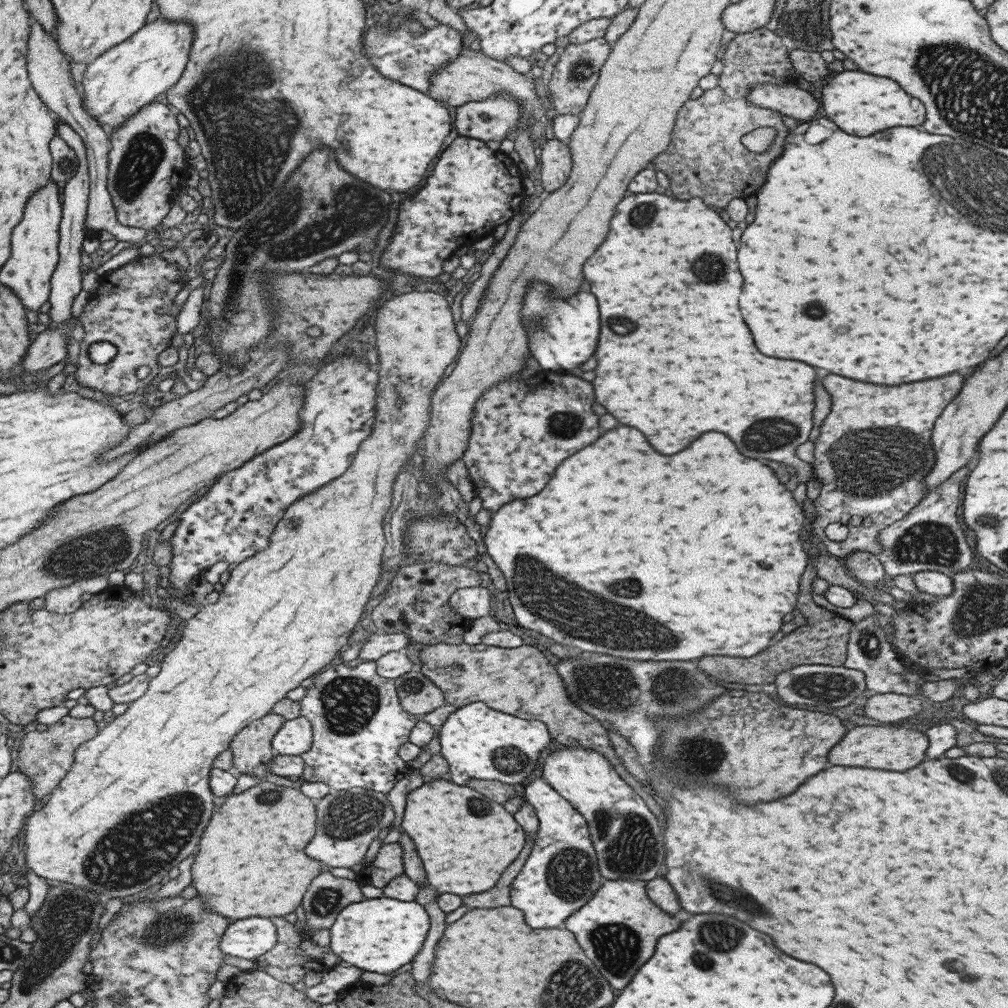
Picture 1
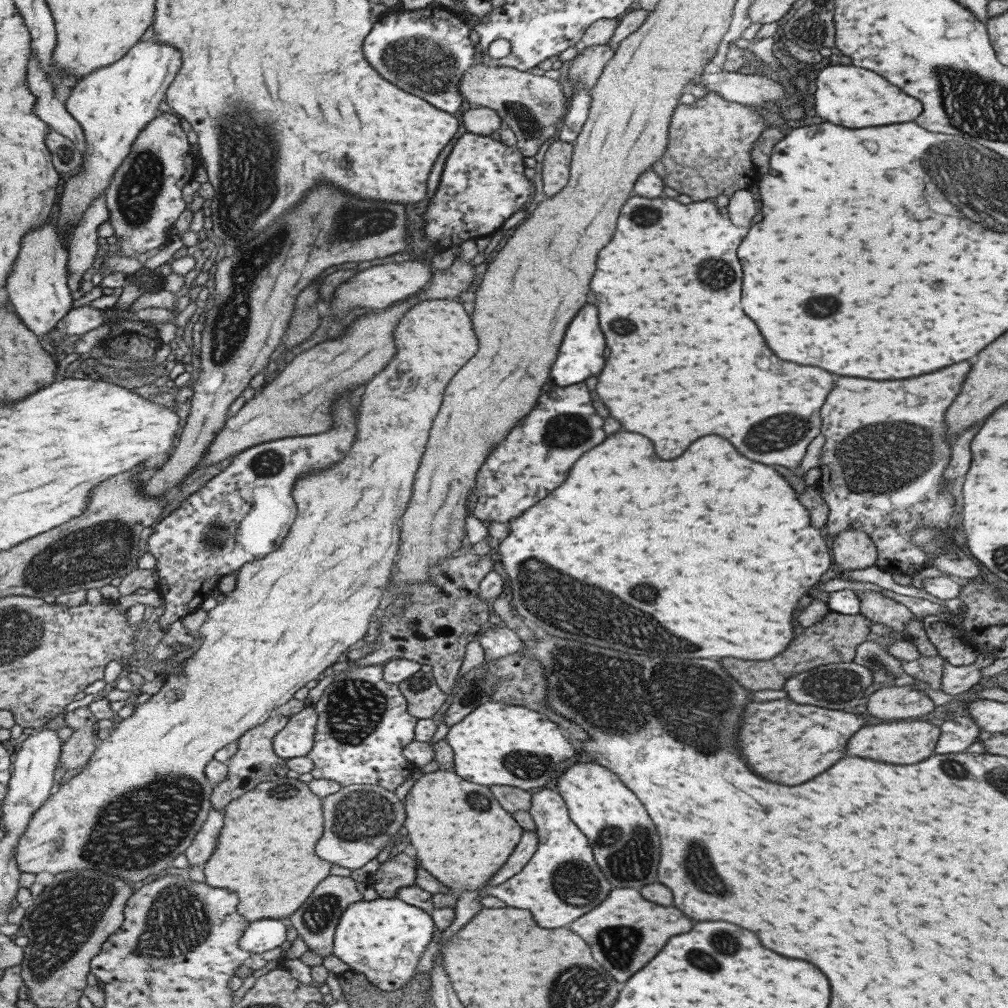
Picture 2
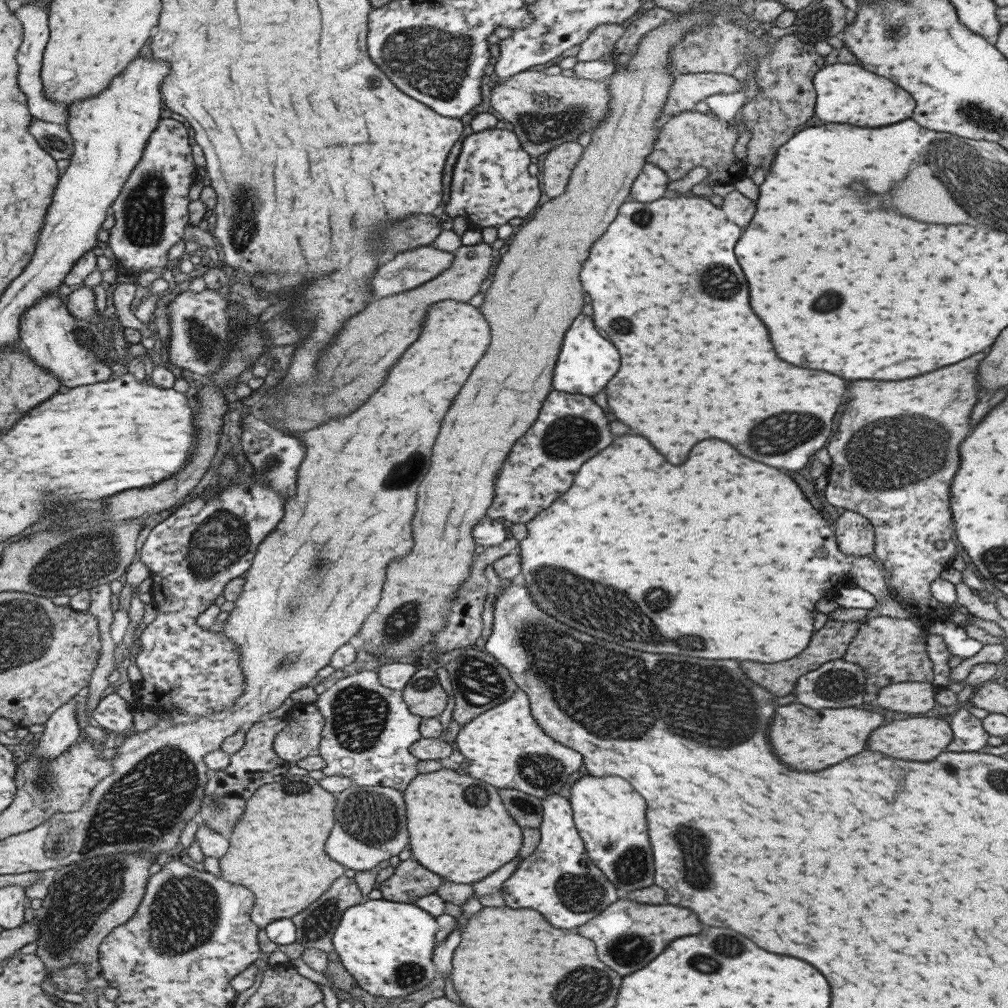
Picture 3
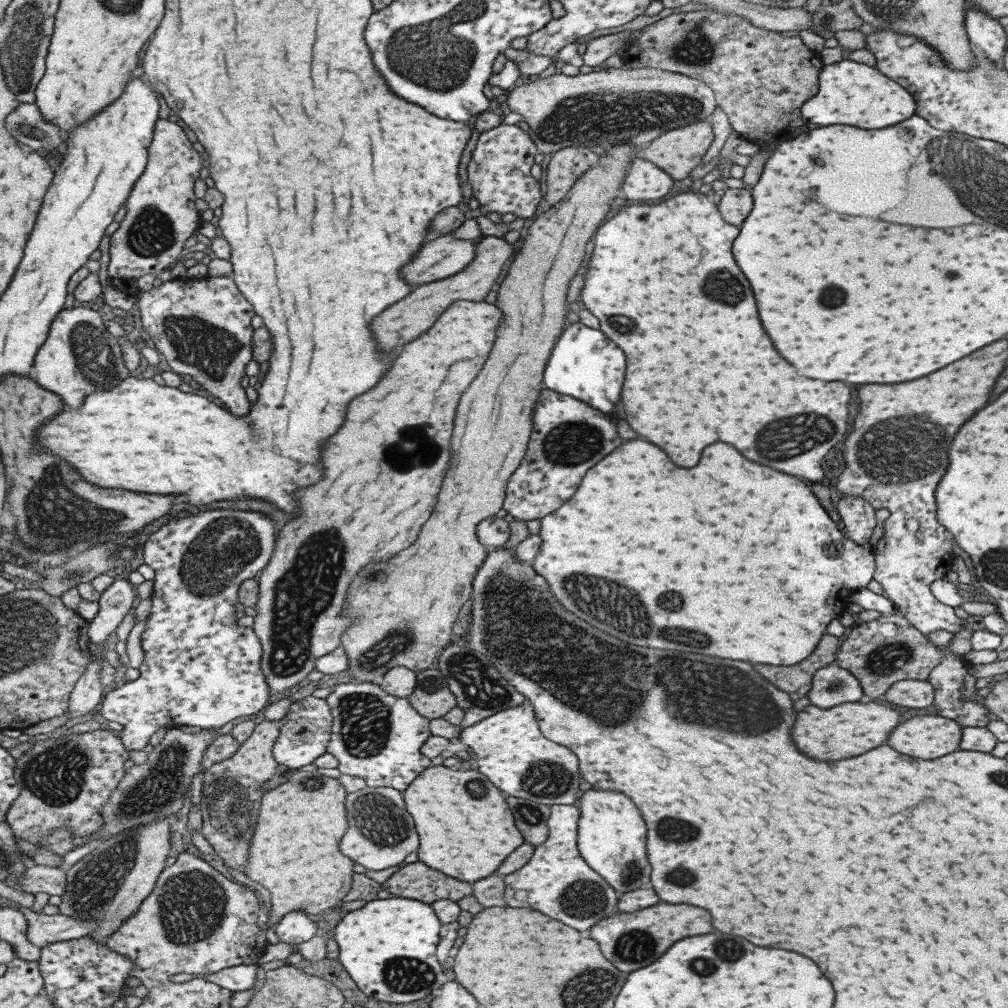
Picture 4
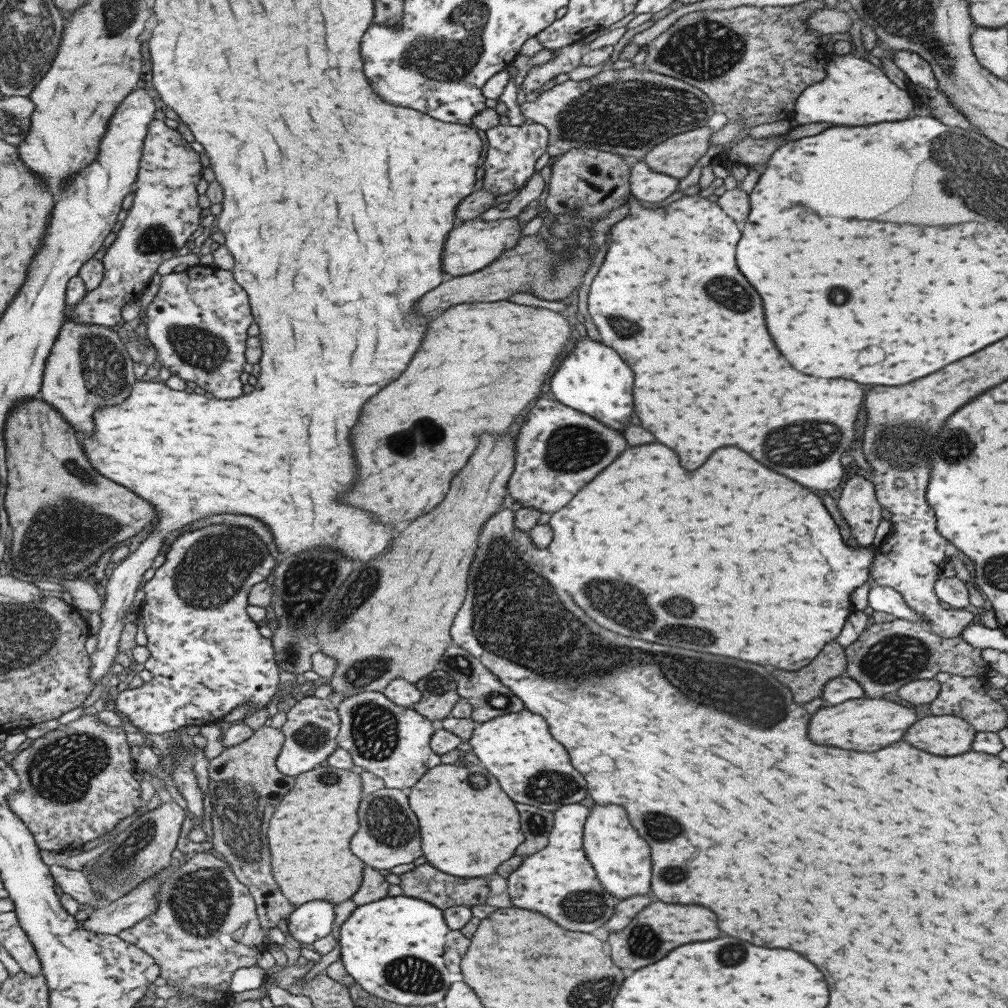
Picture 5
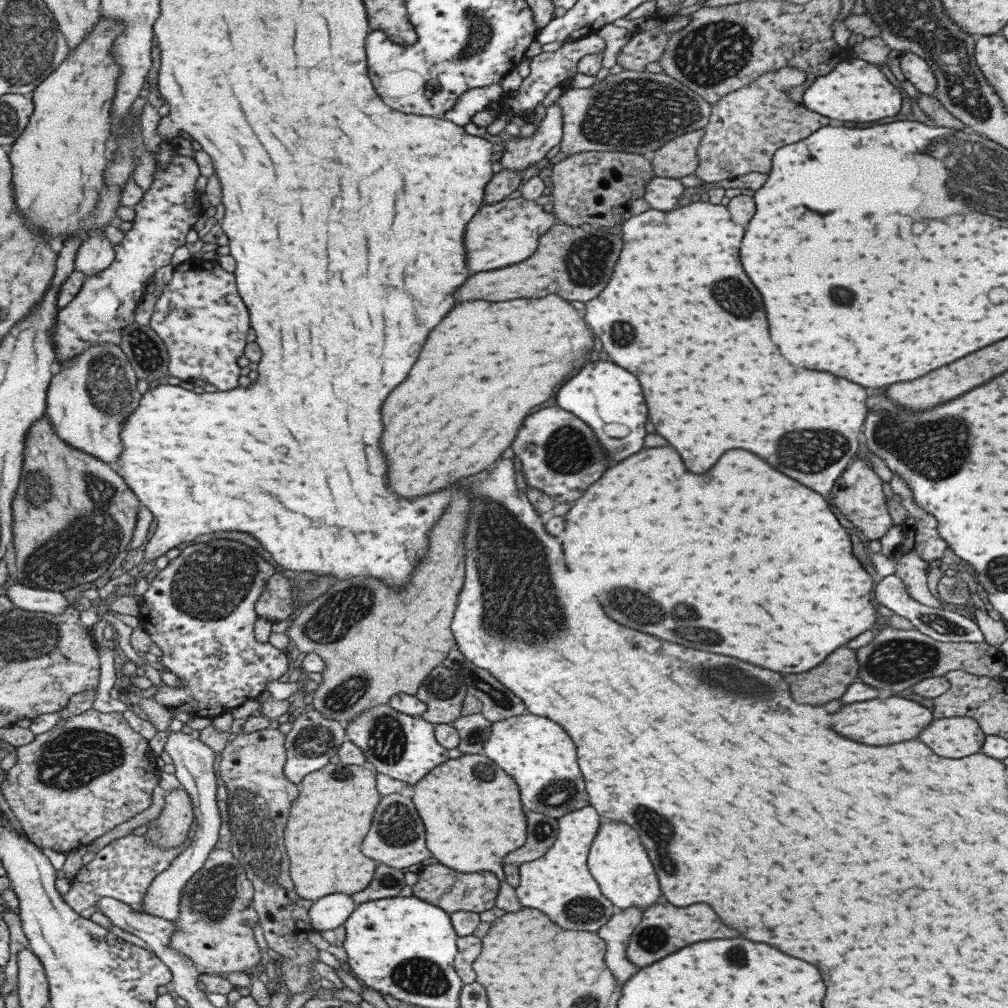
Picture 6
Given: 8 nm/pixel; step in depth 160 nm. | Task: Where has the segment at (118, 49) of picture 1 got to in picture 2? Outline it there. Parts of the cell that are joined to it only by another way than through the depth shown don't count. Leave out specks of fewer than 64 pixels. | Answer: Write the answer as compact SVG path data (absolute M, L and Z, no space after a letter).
M152 36L147 40L139 39L119 60L92 70L74 83L70 96L63 103L66 112L81 127L84 154L77 172L66 181L58 203L60 213L55 236L62 247L69 243L72 228L81 220L86 206L95 197L103 196L109 179L127 156L133 140L160 113L159 102L164 99L179 66L179 50L161 44Z

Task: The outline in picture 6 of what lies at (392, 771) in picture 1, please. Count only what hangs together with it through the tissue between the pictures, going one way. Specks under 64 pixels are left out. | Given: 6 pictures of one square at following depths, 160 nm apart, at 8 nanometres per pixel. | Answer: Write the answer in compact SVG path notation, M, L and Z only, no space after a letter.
M388 704L363 709L344 728L345 740L352 742L375 772L413 785L435 765L445 762L447 749L439 746L434 737L434 726L417 716L399 712Z

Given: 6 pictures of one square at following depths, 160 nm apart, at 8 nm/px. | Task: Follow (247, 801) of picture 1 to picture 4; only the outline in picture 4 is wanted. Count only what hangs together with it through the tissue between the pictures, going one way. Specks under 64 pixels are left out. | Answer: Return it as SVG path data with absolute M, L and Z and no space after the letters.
M295 770L284 783L261 795L255 830L247 848L249 856L242 873L269 892L271 910L266 921L268 927L279 922L284 914L295 910L302 910L309 915L324 913L347 894L354 863L341 856L337 850L337 840L347 828L344 819L346 794L343 785L336 778L320 775L316 770Z

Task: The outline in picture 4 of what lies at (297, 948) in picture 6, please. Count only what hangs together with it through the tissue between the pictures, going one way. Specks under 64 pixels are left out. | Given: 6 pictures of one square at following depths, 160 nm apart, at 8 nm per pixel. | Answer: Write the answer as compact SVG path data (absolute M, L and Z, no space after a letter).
M264 720L255 724L251 735L237 747L233 756L213 763L202 775L202 798L198 804L202 818L200 833L223 864L238 872L243 872L247 860L247 846L261 795L284 783L293 773L272 757L272 744L278 737L279 728L279 721Z

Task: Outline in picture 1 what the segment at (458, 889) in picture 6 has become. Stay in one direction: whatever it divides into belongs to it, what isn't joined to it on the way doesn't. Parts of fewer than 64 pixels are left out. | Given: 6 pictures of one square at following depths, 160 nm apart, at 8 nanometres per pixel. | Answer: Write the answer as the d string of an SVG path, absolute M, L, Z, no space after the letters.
M399 843L380 845L373 862L361 867L355 874L355 880L360 884L369 884L375 888L383 888L392 878L403 873L402 848Z

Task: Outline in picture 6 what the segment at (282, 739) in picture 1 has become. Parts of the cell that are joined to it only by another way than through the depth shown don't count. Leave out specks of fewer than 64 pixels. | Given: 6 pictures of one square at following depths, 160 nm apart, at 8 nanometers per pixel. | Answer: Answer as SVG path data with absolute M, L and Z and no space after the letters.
M312 708L299 714L291 724L291 730L284 734L286 759L283 765L283 774L293 784L298 785L303 776L323 768L329 763L329 758L336 754L339 745L345 738L346 735L341 724L321 718L321 713L317 709Z

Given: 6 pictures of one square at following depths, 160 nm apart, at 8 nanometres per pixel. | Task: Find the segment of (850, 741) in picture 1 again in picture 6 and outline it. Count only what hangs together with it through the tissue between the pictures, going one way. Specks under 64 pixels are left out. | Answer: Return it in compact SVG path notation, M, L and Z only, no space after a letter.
M967 717L934 719L917 736L943 758L963 758L975 754L986 737L975 720Z

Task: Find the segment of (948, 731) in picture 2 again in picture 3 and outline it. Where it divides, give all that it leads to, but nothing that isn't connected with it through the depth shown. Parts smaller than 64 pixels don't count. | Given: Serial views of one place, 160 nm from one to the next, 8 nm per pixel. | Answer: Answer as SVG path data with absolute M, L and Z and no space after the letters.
M960 708L948 717L952 732L950 743L945 746L947 752L982 752L988 734L982 729L980 720L970 715L965 708Z

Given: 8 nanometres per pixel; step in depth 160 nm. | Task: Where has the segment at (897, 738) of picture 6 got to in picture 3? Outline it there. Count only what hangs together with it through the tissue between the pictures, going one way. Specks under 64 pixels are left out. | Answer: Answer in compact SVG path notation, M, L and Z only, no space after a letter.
M797 702L777 706L767 730L773 754L781 764L797 772L823 770L847 756L859 754L865 748L867 736L883 724L883 718L875 712L857 708L812 709Z

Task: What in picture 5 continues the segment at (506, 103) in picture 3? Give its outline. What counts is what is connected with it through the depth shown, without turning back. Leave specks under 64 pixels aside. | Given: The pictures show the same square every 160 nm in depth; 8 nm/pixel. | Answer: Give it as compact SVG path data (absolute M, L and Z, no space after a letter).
M633 67L625 69L603 69L586 80L566 80L561 84L554 84L533 100L524 101L519 111L525 119L539 124L547 129L546 152L550 157L556 157L569 149L595 149L601 152L619 154L625 158L641 160L644 154L661 142L687 130L707 126L713 112L712 102L694 86L679 79L663 76L651 71L641 71Z

